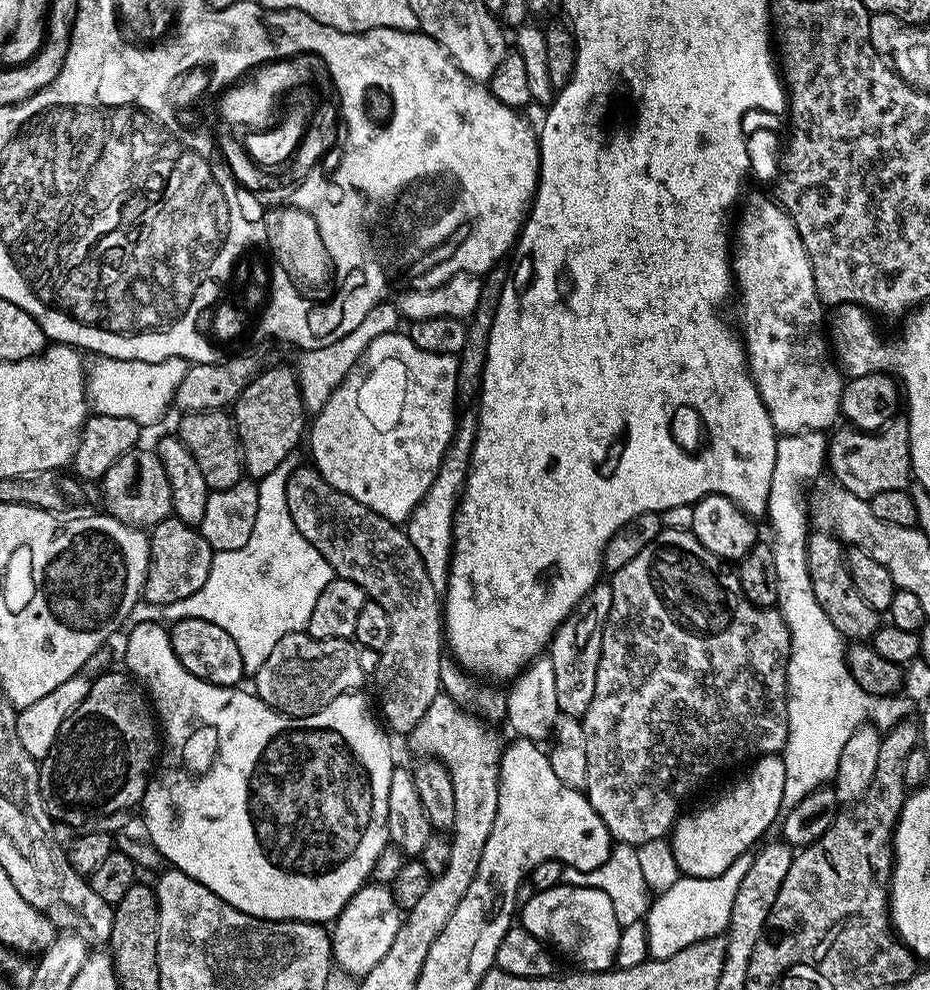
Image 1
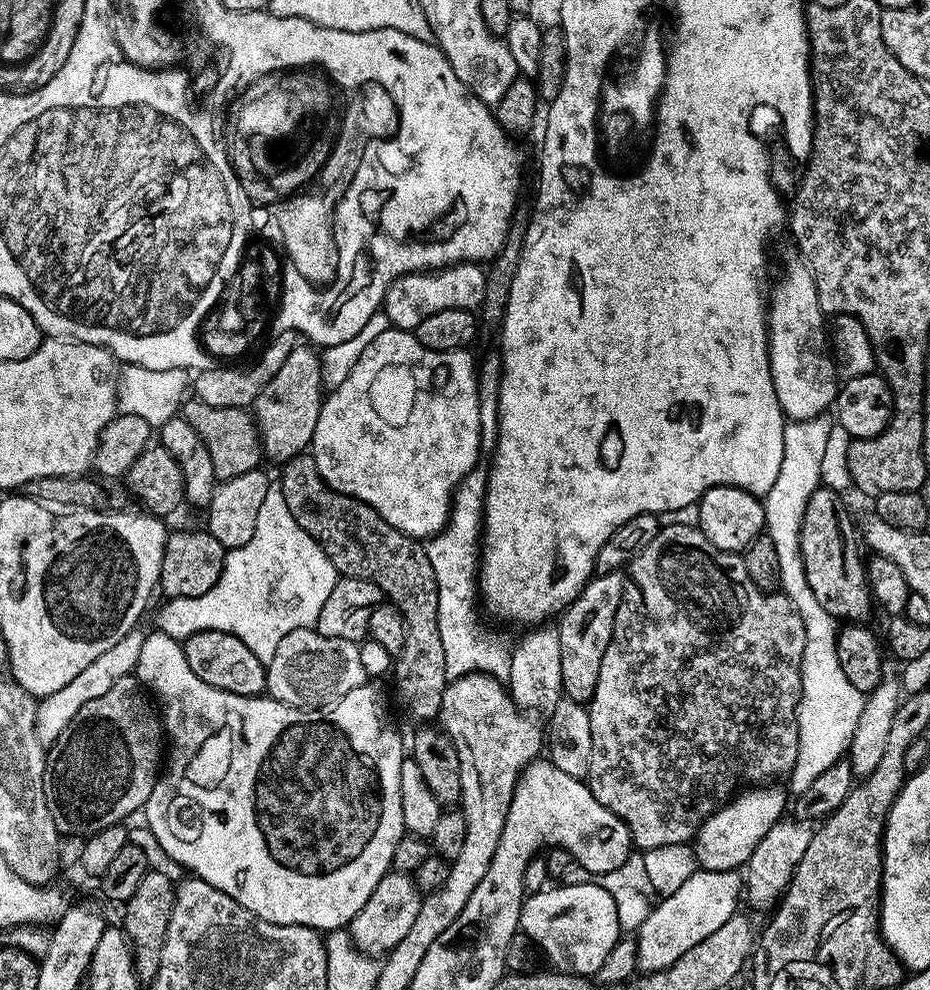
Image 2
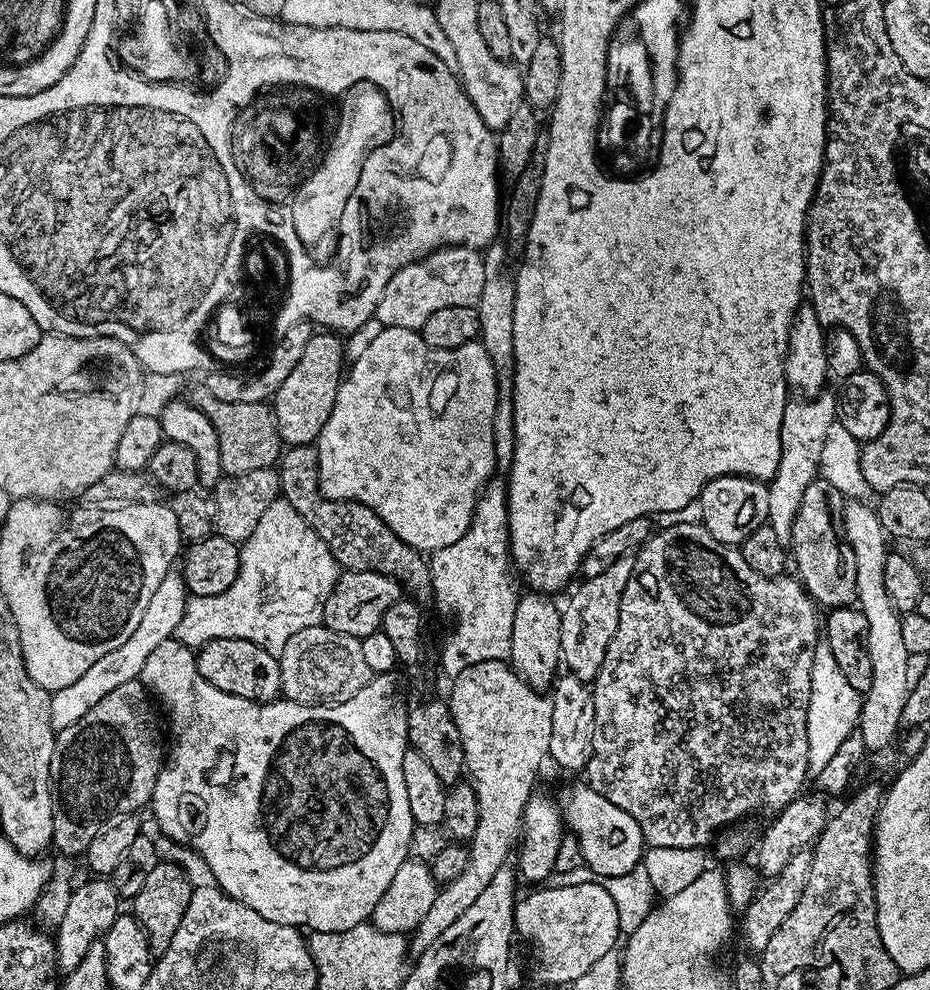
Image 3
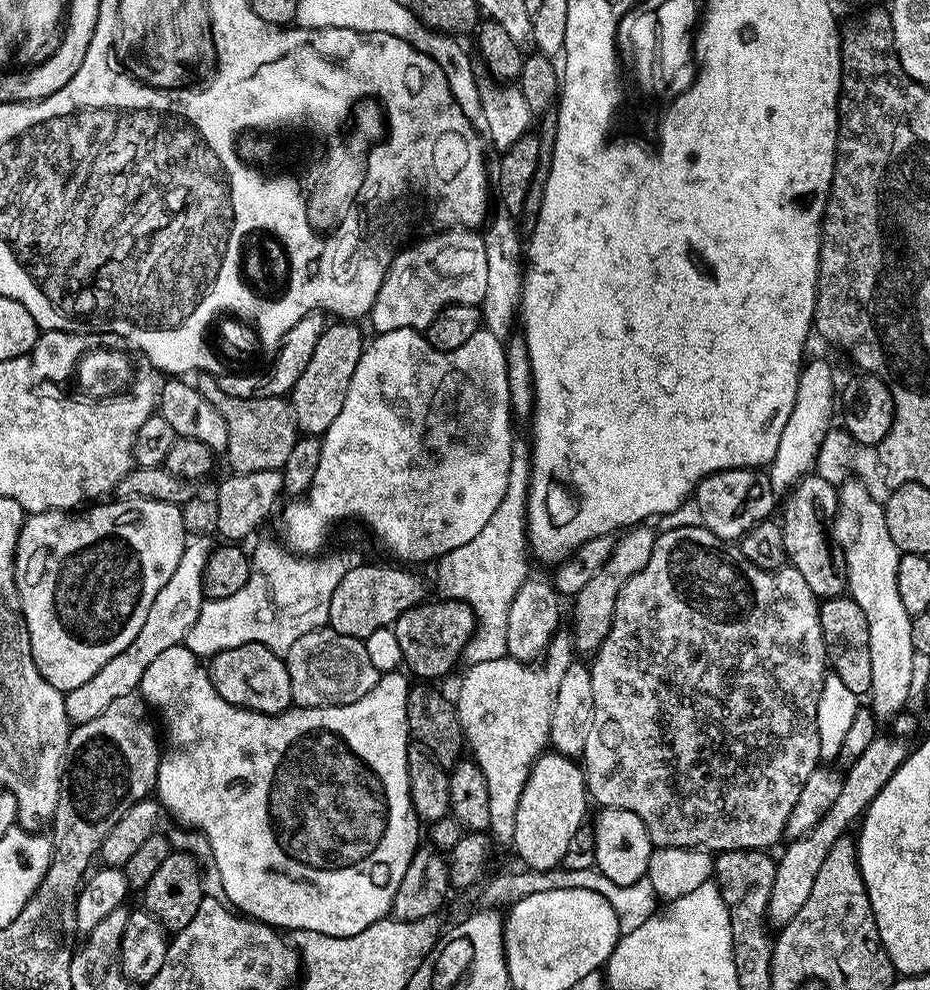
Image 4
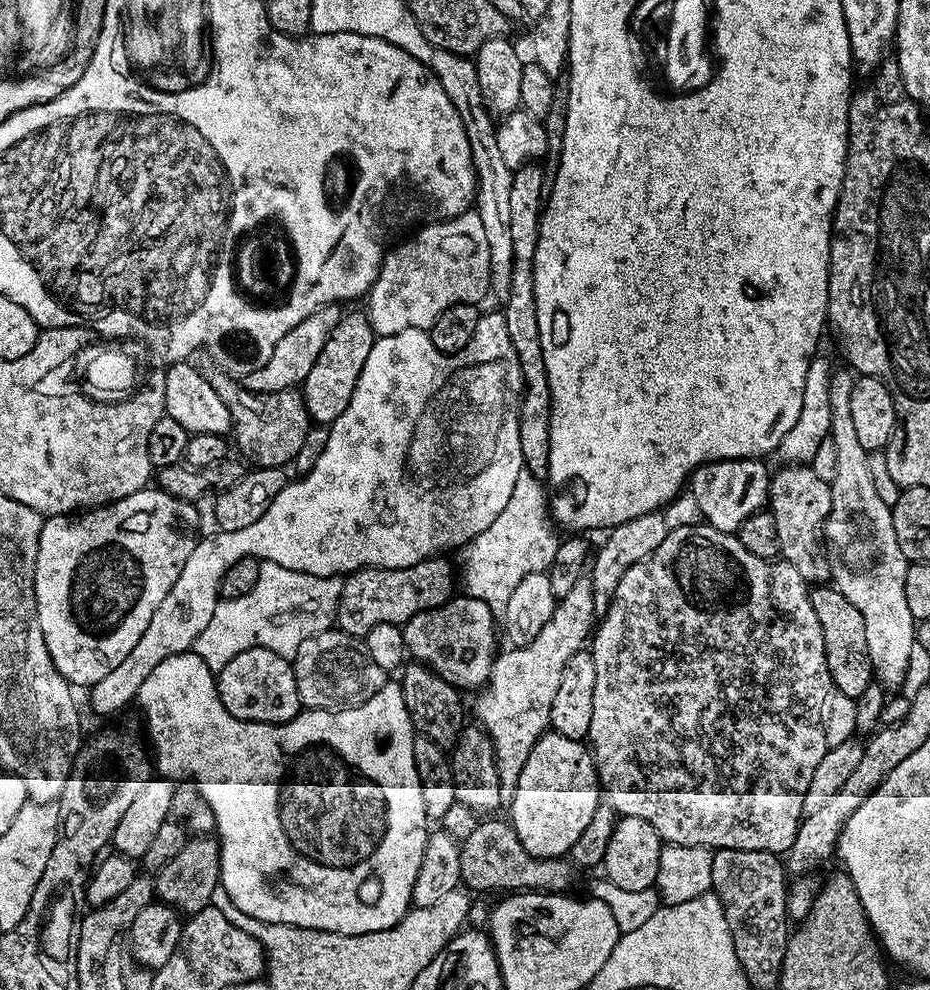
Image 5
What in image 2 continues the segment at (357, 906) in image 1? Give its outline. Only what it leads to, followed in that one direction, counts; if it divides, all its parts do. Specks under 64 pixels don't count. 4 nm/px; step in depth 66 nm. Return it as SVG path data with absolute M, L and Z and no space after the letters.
M390 870L378 882L366 905L349 924L348 933L355 947L371 956L386 954L406 936L412 923L418 918L422 900L422 894L409 873Z

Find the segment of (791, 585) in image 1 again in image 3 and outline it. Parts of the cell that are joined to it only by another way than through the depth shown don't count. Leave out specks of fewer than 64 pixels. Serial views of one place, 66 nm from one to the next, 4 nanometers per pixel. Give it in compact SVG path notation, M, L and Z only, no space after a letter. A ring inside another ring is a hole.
M825 390L819 396L811 398L789 399L786 410L782 414L782 430L780 431L780 461L778 470L768 484L770 494L770 514L768 525L778 534L778 539L787 545L792 538L794 518L798 514L798 506L802 502L802 494L806 494L806 486L818 478L819 459L822 458L822 446L825 445L829 427L836 422L837 397ZM817 643L814 670L810 674L810 706L806 726L809 773L815 774L822 770L822 766L837 753L838 746L858 728L861 703L861 693L856 692L854 686L846 682L842 670L838 670L838 662L834 662L834 654L830 654L828 643Z

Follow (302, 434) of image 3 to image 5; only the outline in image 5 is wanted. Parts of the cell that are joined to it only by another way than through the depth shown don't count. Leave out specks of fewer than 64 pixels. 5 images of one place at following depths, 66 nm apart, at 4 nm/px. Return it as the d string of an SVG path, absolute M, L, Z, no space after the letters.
M345 311L340 318L340 325L330 334L326 346L322 346L322 354L318 354L318 362L314 362L314 370L306 374L302 385L304 405L309 417L317 425L330 426L350 406L350 398L354 394L354 386L358 386L358 374L366 364L372 344L377 340L367 315L363 311Z

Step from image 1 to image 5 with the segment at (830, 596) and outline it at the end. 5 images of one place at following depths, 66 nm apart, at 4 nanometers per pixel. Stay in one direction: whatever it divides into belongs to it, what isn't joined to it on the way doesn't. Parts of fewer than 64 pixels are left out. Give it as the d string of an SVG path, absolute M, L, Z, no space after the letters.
M788 464L771 473L768 504L778 526L780 556L788 561L802 578L809 582L829 579L832 564L828 560L828 545L824 542L824 523L830 514L832 485L818 478L808 464Z

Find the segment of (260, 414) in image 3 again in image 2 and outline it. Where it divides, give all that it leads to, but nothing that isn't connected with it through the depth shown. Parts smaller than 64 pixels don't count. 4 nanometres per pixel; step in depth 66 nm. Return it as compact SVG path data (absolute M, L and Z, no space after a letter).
M198 398L191 399L185 402L182 415L186 422L190 422L190 426L194 426L206 450L210 450L210 463L214 465L217 481L238 478L238 474L246 474L261 467L262 449L258 433L251 415L245 409L206 406L206 402Z

